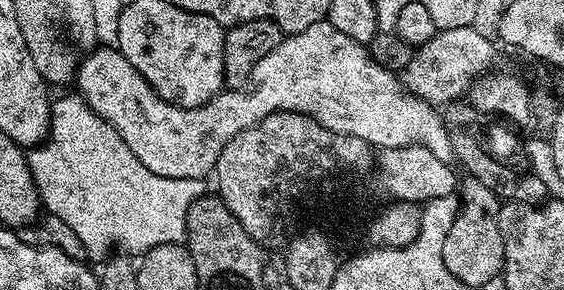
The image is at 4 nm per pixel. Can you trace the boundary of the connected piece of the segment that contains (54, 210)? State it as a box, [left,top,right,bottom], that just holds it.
[26,96,205,259]

